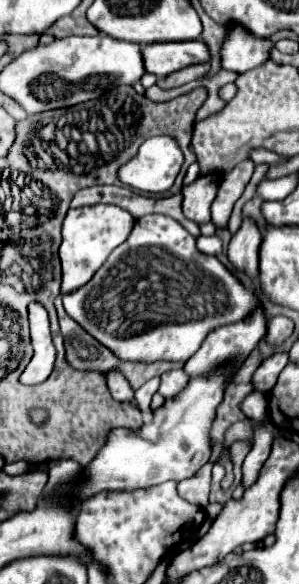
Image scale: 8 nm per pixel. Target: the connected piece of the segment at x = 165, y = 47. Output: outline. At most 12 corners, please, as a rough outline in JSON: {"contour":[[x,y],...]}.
{"contour":[[202,39],[152,43],[142,53],[156,77],[210,61]]}

